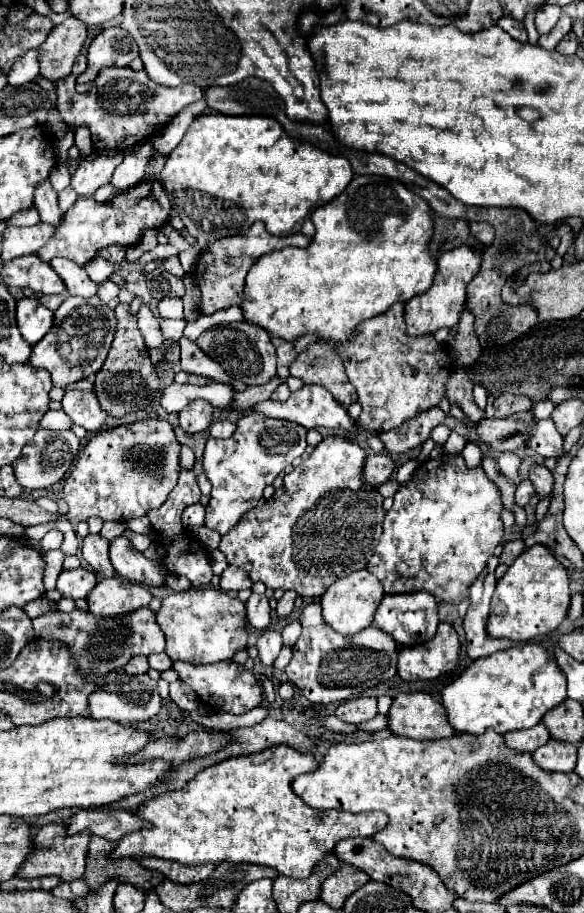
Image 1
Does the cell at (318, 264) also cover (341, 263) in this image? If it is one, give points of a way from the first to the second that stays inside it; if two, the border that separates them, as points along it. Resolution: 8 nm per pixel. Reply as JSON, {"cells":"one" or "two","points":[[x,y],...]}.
{"cells":"one","points":[[328,253]]}

